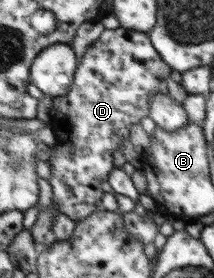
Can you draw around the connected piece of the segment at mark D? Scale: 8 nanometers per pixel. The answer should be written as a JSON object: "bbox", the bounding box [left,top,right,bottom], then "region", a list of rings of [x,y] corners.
{"bbox":[48,27,189,221],"region":[[[118,27],[115,29],[103,29],[97,39],[86,47],[86,50],[81,57],[80,62],[76,65],[74,76],[72,77],[72,84],[70,92],[64,96],[52,99],[52,116],[50,116],[49,126],[54,130],[54,136],[56,136],[56,142],[52,148],[52,156],[48,160],[48,166],[50,171],[50,178],[48,178],[48,184],[52,187],[52,204],[53,210],[64,214],[70,220],[80,221],[85,220],[89,214],[92,214],[94,210],[94,204],[100,202],[100,196],[102,196],[102,190],[100,190],[100,182],[106,180],[106,176],[109,176],[110,170],[112,170],[112,152],[122,151],[122,141],[128,136],[128,130],[134,124],[139,124],[140,119],[148,116],[149,104],[151,104],[151,97],[153,94],[163,94],[168,98],[173,98],[180,105],[183,98],[186,98],[189,94],[185,91],[182,85],[182,75],[176,74],[161,58],[157,50],[152,46],[150,36],[147,33],[135,31],[132,29]]]}

